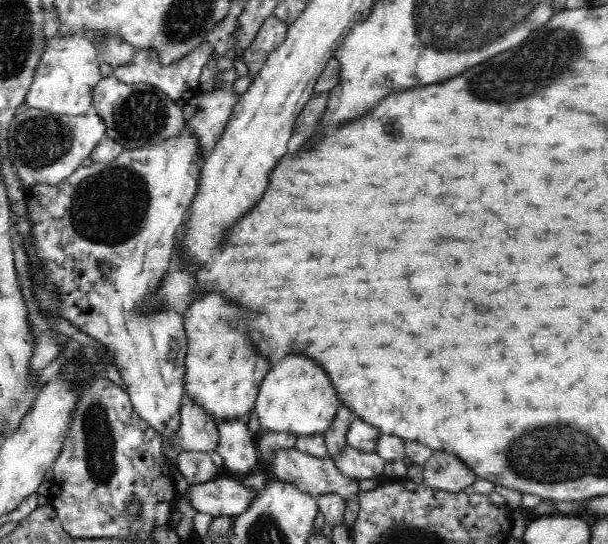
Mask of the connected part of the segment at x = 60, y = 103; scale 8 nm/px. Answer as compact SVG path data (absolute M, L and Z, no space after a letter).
M79 31L77 35L65 37L63 41L55 39L49 43L47 51L41 57L41 63L37 65L35 81L31 85L31 91L27 93L27 105L29 109L39 111L51 111L55 115L87 115L93 107L93 93L99 85L101 71L97 63L97 47L95 43L85 37L85 31Z

